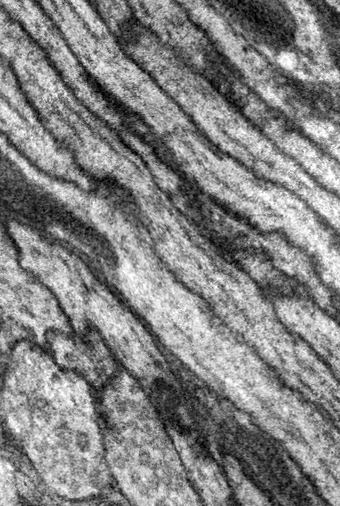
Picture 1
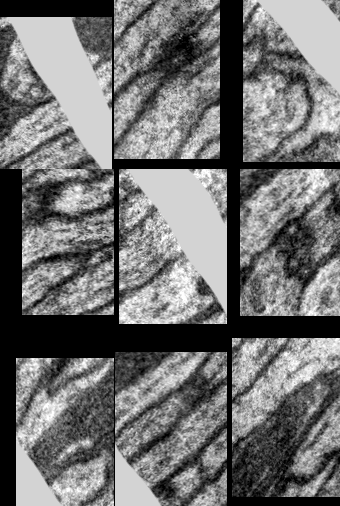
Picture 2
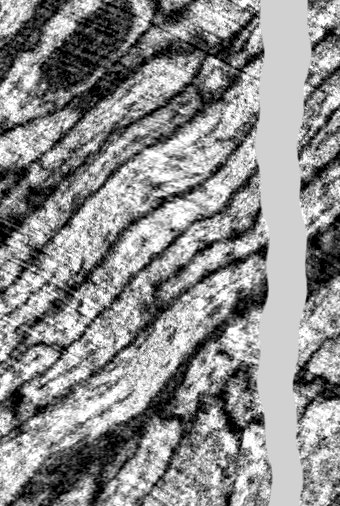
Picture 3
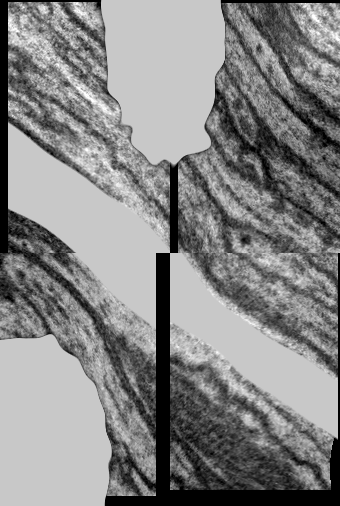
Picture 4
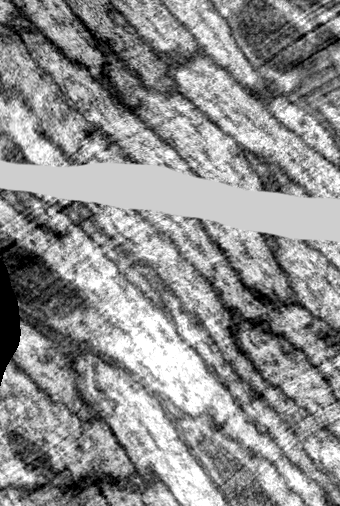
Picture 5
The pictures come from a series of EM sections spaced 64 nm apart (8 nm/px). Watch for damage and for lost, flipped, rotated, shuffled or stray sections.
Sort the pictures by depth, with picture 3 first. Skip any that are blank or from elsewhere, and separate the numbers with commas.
3, 1, 2, 4, 5

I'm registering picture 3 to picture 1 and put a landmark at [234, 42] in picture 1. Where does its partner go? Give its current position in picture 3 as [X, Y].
[97, 89]

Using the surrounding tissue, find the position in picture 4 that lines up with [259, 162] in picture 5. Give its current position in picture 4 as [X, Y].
[229, 80]

